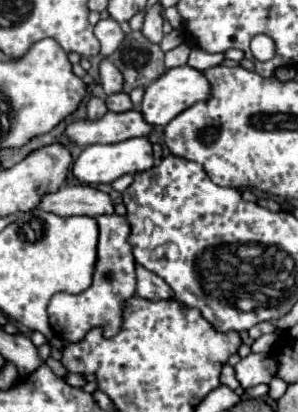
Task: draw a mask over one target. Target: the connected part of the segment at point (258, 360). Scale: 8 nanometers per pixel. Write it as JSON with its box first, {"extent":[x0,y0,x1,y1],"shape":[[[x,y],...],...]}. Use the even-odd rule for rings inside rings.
{"extent":[234,354,278,388],"shape":[[[248,354],[234,366],[234,372],[242,388],[252,388],[258,384],[268,384],[274,378],[276,368],[278,364],[272,354]]]}

